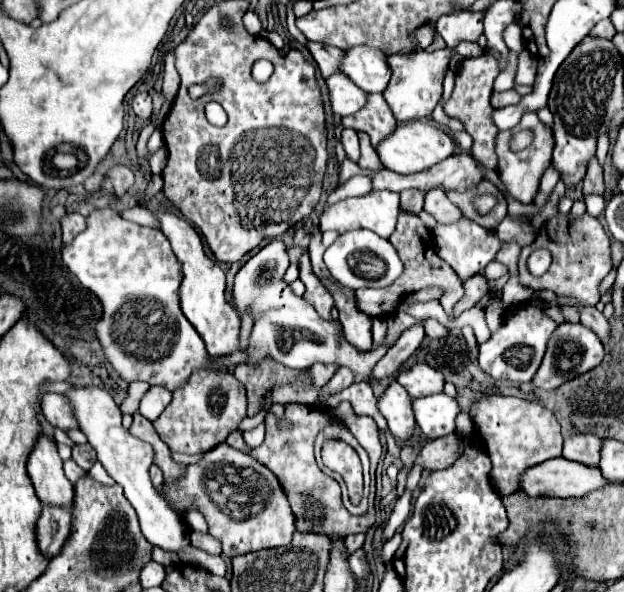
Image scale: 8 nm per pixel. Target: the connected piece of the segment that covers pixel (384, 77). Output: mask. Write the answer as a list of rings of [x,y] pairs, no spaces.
[[[354,46],[352,50],[346,50],[340,60],[340,72],[364,92],[382,92],[392,74],[386,54],[370,46]]]

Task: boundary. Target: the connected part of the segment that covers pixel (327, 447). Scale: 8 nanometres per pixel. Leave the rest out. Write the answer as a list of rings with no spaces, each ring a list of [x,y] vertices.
[[[328,440],[324,444],[324,450],[322,450],[322,460],[330,470],[338,472],[344,478],[350,501],[354,505],[359,504],[363,494],[364,482],[362,464],[356,450],[344,442]]]

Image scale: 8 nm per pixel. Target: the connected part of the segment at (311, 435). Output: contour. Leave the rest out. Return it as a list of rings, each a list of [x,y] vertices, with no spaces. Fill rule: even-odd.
[[[290,402],[284,406],[284,416],[292,422],[292,430],[278,430],[276,416],[272,412],[266,414],[266,440],[260,448],[248,450],[248,446],[242,440],[240,430],[234,430],[226,438],[226,444],[236,450],[242,450],[244,454],[250,454],[252,458],[256,458],[260,464],[264,464],[266,468],[270,468],[274,472],[274,476],[278,478],[278,482],[290,502],[298,532],[314,532],[314,534],[324,534],[328,538],[344,538],[352,532],[364,532],[364,526],[370,528],[374,524],[374,510],[368,510],[364,516],[354,516],[344,508],[342,496],[340,496],[340,484],[336,480],[332,480],[330,476],[326,476],[316,464],[314,440],[322,428],[332,426],[332,424],[342,424],[354,434],[354,438],[360,442],[362,448],[370,450],[370,468],[376,470],[376,464],[382,454],[382,444],[378,438],[376,422],[368,416],[356,418],[356,414],[352,414],[350,404],[340,404],[334,410],[318,410],[316,406]]]

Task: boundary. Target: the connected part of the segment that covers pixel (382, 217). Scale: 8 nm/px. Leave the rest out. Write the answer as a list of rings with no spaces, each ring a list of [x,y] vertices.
[[[376,190],[362,198],[352,198],[352,206],[338,202],[328,206],[320,214],[320,230],[336,230],[340,234],[348,230],[368,228],[382,238],[388,238],[396,228],[396,216],[400,210],[400,194],[390,190]]]

